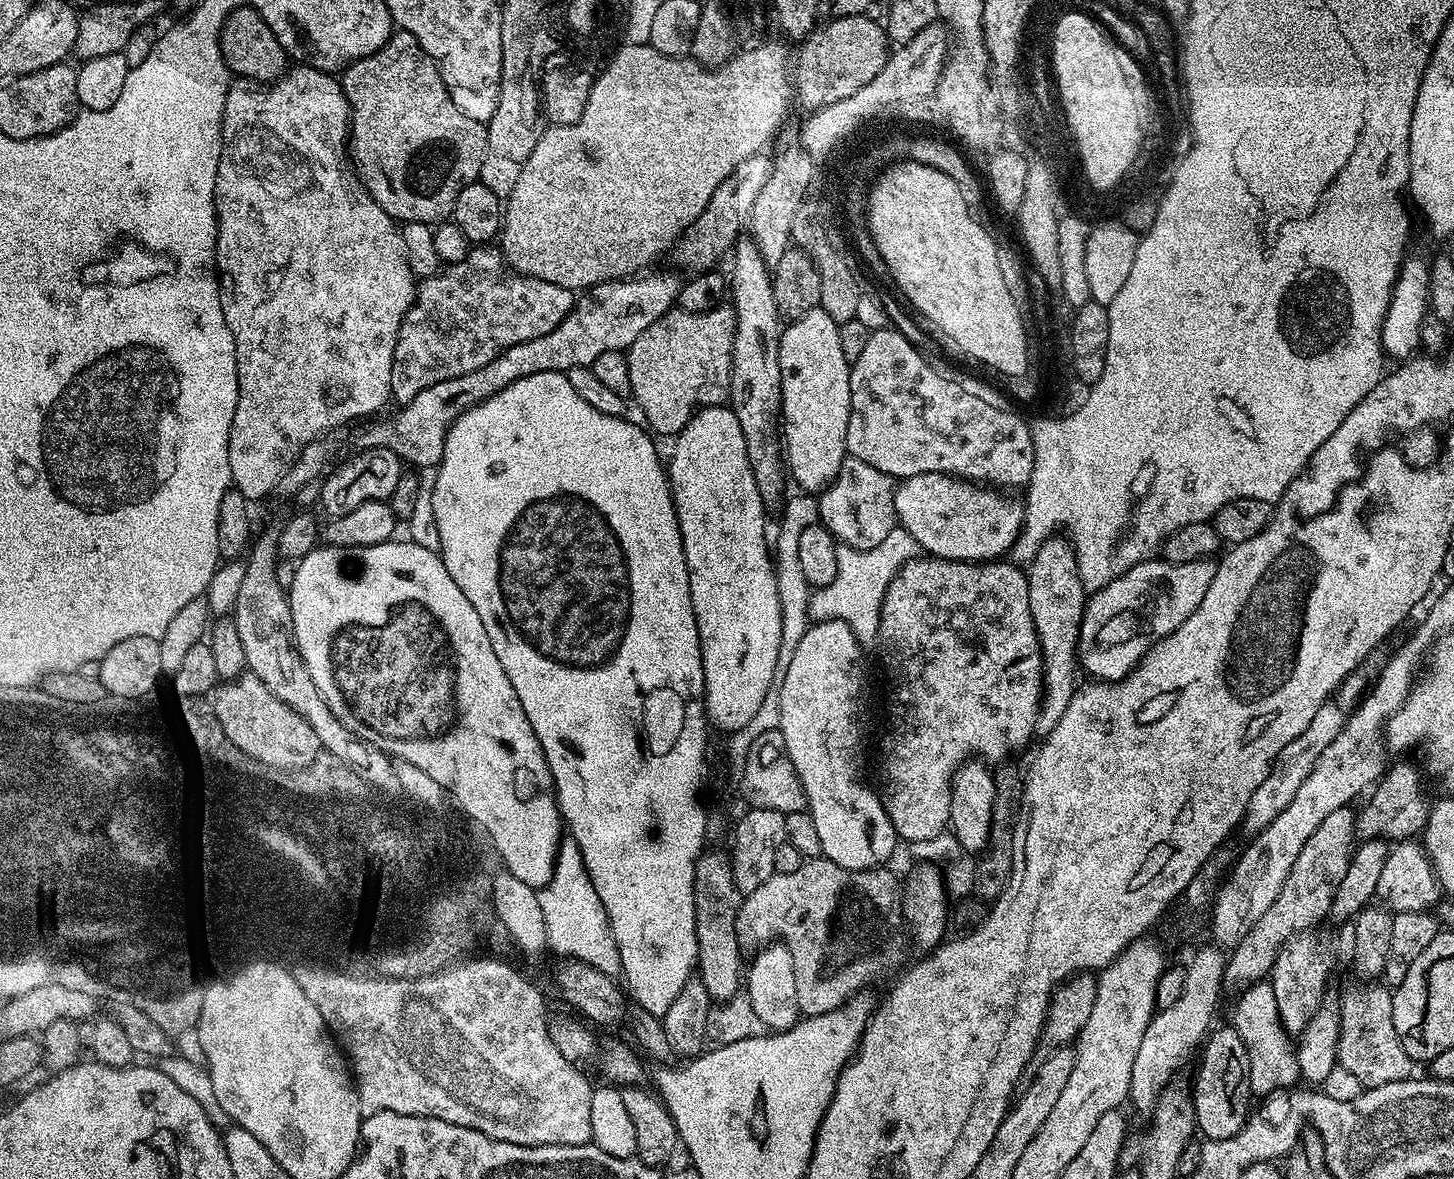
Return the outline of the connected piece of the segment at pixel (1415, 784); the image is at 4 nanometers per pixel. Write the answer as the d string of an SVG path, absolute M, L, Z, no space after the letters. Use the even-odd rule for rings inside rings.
M1396 764L1385 771L1382 779L1371 789L1368 805L1359 809L1356 817L1356 836L1361 841L1383 840L1399 842L1419 837L1428 821L1430 801L1420 785L1422 772L1412 764Z

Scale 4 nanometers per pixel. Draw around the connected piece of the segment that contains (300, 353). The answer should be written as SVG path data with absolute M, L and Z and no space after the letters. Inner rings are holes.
M292 66L292 67L289 67L289 68L288 68L288 69L287 69L287 71L285 71L285 73L284 73L284 75L283 75L283 76L281 76L281 77L280 77L280 79L279 79L279 80L273 80L273 81L271 81L271 82L261 82L261 81L258 81L258 80L245 80L245 79L243 79L243 78L236 78L236 79L233 79L233 80L232 80L232 81L231 81L231 83L229 83L229 85L228 85L228 93L227 93L227 94L226 94L226 104L225 104L225 106L224 106L224 109L223 109L223 110L222 110L222 130L221 130L221 131L220 131L220 161L219 161L219 162L218 162L218 174L217 174L217 175L216 175L216 189L215 189L215 190L214 190L214 198L215 198L215 199L216 199L216 219L217 219L217 221L218 221L218 223L217 223L217 226L216 226L216 270L217 270L217 273L218 273L218 275L219 275L219 277L220 277L220 301L221 301L221 302L222 302L222 314L223 314L223 315L224 315L224 317L225 317L225 318L226 318L226 326L230 326L230 334L234 334L234 346L235 346L235 347L236 347L236 361L237 361L237 362L238 362L238 406L237 406L237 407L236 407L236 409L235 409L235 410L234 410L234 422L233 422L233 423L232 423L232 425L231 425L231 426L230 426L230 474L231 474L231 475L232 475L232 482L233 482L233 485L234 485L234 488L235 488L235 491L238 491L238 492L241 492L241 493L242 493L242 495L244 495L244 499L245 499L245 500L247 500L247 501L249 501L249 502L255 502L255 500L260 500L260 499L262 499L262 498L263 498L263 496L267 496L267 498L268 498L268 497L271 497L271 496L272 496L272 495L273 495L273 492L274 492L274 490L275 490L275 486L276 486L276 485L277 485L277 483L278 483L278 480L279 480L279 479L280 479L280 478L282 478L282 476L283 476L283 475L284 475L284 474L286 474L286 472L287 472L287 471L288 471L288 470L290 470L290 466L291 466L291 464L292 464L292 463L294 463L294 462L295 462L295 460L296 460L296 456L297 456L297 455L298 455L298 454L299 454L299 452L300 452L300 451L301 451L301 450L302 450L302 448L303 448L303 447L304 447L304 446L306 446L306 444L307 444L307 443L308 443L308 442L312 442L312 441L314 441L314 439L318 439L318 438L319 438L319 437L320 437L320 436L321 436L321 435L323 435L323 434L324 434L324 432L326 432L326 431L330 431L330 430L334 430L334 428L335 428L335 427L342 427L342 426L344 426L344 425L351 425L351 424L352 424L352 423L353 423L353 421L352 421L352 420L356 420L356 421L355 421L355 422L360 422L360 421L363 421L363 420L364 420L364 419L365 419L365 418L372 418L372 417L375 417L375 416L376 416L376 415L377 415L377 413L379 413L379 412L376 412L376 411L378 411L378 410L379 410L379 408L380 408L380 407L382 407L382 406L383 406L383 404L384 404L384 403L386 403L386 402L387 402L387 403L389 403L389 400L390 400L390 397L391 397L391 394L392 394L392 387L391 387L391 386L390 386L390 370L391 370L391 369L392 369L392 363L393 363L393 362L394 362L394 346L395 346L395 345L396 345L396 339L397 339L397 338L398 338L398 330L399 330L399 329L400 329L400 327L401 327L401 326L402 326L402 318L403 318L403 317L404 317L404 315L406 315L406 313L408 313L408 307L409 307L409 306L411 306L411 305L412 305L412 299L413 299L413 298L414 298L414 297L416 297L416 289L417 289L417 287L418 287L418 280L417 280L417 277L415 277L415 276L413 276L413 274L412 274L412 271L411 271L411 270L410 270L410 266L409 266L409 265L408 265L408 262L407 262L407 260L406 260L406 250L405 250L405 249L404 249L404 243L403 243L403 242L402 242L402 238L401 238L401 237L400 237L400 228L399 228L399 227L398 227L398 224L397 224L397 221L396 221L396 220L394 220L394 219L393 219L393 217L392 217L392 216L390 216L390 215L388 215L388 213L387 213L387 212L386 212L386 211L385 211L385 210L383 210L383 209L382 209L382 208L381 208L381 206L379 206L379 204L378 204L378 203L377 203L377 201L376 201L376 200L375 200L375 197L374 197L374 196L373 196L373 193L372 193L372 192L371 192L371 191L370 191L370 192L369 192L369 193L368 193L368 192L367 192L367 190L366 190L366 189L364 189L364 188L363 188L363 186L362 186L362 185L360 185L360 180L359 180L359 178L358 178L358 177L356 177L356 176L355 176L355 174L354 174L354 173L352 173L352 168L353 168L353 165L352 165L352 164L351 164L351 163L350 163L350 156L349 156L349 154L350 154L350 152L349 152L349 149L348 149L348 148L347 148L347 145L346 145L346 143L347 143L347 142L348 142L348 141L349 141L349 138L350 138L350 115L349 115L349 109L348 109L348 103L347 103L347 102L346 102L346 98L345 98L345 97L344 97L344 85L343 85L343 83L341 83L341 81L340 81L340 80L339 80L339 79L337 79L337 77L336 77L336 76L335 76L335 75L333 75L333 73L331 73L331 72L324 72L324 71L322 71L322 70L321 70L321 69L320 69L320 68L309 68L309 67L307 67L307 66Z

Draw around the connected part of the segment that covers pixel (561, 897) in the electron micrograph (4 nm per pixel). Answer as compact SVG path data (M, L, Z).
M561 843L552 877L538 893L546 924L547 947L556 951L560 958L581 960L599 972L615 977L620 972L620 955L608 929L608 915L594 890L591 876L584 869L584 859L575 843Z

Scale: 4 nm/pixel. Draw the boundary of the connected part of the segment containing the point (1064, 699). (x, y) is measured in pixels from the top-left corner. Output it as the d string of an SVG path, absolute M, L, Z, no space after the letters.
M1053 538L1044 541L1036 551L1035 558L1027 565L1026 571L1030 614L1034 618L1044 663L1044 694L1040 697L1040 717L1036 719L1036 731L1047 734L1054 730L1054 726L1058 726L1058 718L1066 714L1066 706L1070 706L1070 698L1078 687L1076 672L1078 673L1080 627L1084 617L1086 593L1078 574L1076 552L1067 539Z

